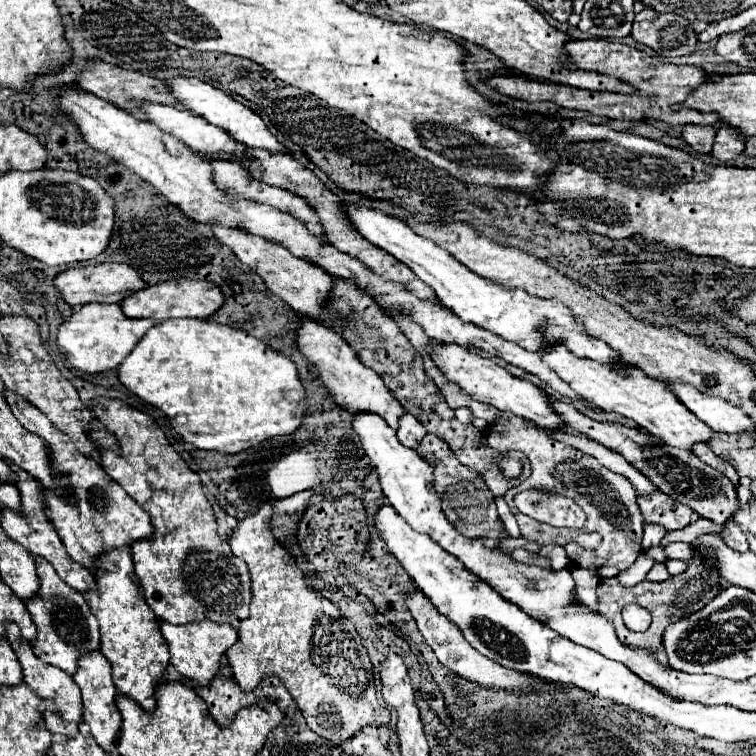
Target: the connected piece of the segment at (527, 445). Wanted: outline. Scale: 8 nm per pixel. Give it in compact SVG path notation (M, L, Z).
M500 413L496 421L490 423L486 431L486 441L490 447L498 449L500 453L508 453L512 449L518 449L524 453L532 465L532 475L520 483L518 487L512 487L506 493L506 503L510 505L512 513L518 519L520 533L528 541L536 541L540 545L552 545L556 543L558 537L562 535L576 535L578 531L572 529L554 529L546 523L538 523L532 517L522 515L514 507L514 495L524 491L524 489L544 489L550 493L558 493L562 497L574 499L582 511L586 513L586 523L582 527L582 533L600 533L602 541L594 551L588 551L580 547L578 543L566 545L568 557L572 559L574 565L580 565L584 569L600 569L600 567L618 567L618 569L628 569L636 557L640 555L640 539L642 539L642 513L638 513L638 503L636 503L636 491L630 485L630 481L624 475L618 475L614 471L608 471L604 465L600 465L594 457L564 445L556 439L550 439L546 433L538 431L536 427L528 427L522 417L516 417L514 413Z

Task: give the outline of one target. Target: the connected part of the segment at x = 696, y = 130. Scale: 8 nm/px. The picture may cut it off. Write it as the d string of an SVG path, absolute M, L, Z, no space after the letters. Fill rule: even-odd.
M684 125L682 139L698 153L710 153L714 143L716 127L700 127L700 125Z

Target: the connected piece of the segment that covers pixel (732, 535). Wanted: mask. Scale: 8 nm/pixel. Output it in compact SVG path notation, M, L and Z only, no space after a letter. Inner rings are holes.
M726 521L726 525L724 525L724 531L722 531L722 539L724 539L724 543L730 547L730 549L734 549L734 551L748 551L748 541L746 541L746 535L742 533L742 529L740 529L740 525L736 523L736 521Z

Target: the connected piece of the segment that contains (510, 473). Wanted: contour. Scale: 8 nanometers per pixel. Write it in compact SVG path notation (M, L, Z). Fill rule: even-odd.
M504 455L498 461L498 467L507 479L514 479L522 475L522 459L512 457L512 455Z

